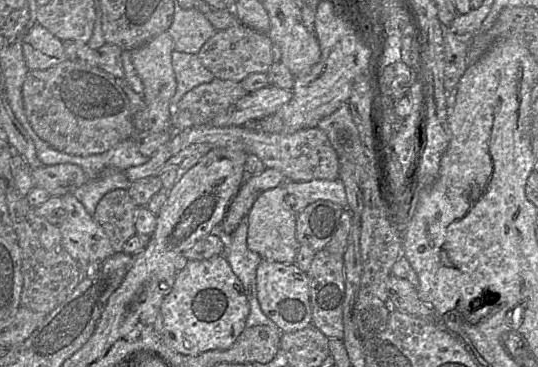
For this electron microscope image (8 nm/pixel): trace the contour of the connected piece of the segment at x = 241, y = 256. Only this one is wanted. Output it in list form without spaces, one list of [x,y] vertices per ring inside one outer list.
[[[247,216],[244,217],[235,231],[226,238],[224,256],[231,266],[234,274],[241,281],[249,304],[249,314],[245,327],[266,325],[273,330],[279,330],[276,324],[269,319],[261,310],[256,288],[257,267],[262,261],[259,254],[247,247]]]

